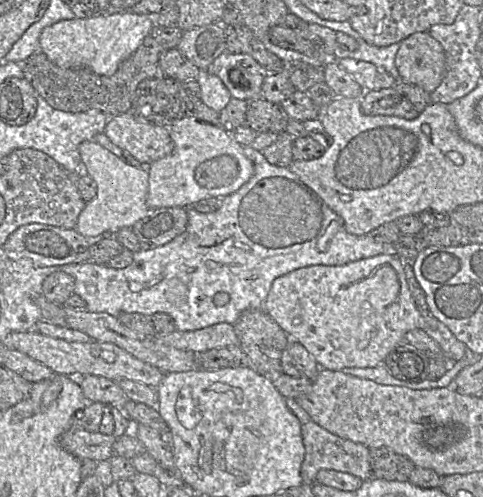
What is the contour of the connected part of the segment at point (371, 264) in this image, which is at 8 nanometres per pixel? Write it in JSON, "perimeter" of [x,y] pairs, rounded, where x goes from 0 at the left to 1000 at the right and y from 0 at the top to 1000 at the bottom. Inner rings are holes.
{"perimeter":[[[805,509],[706,535],[646,533],[578,555],[563,569],[547,626],[600,680],[621,688],[640,706],[663,742],[689,746],[791,732],[799,716],[830,692],[843,668],[874,656],[874,636],[841,565],[839,527]]]}

